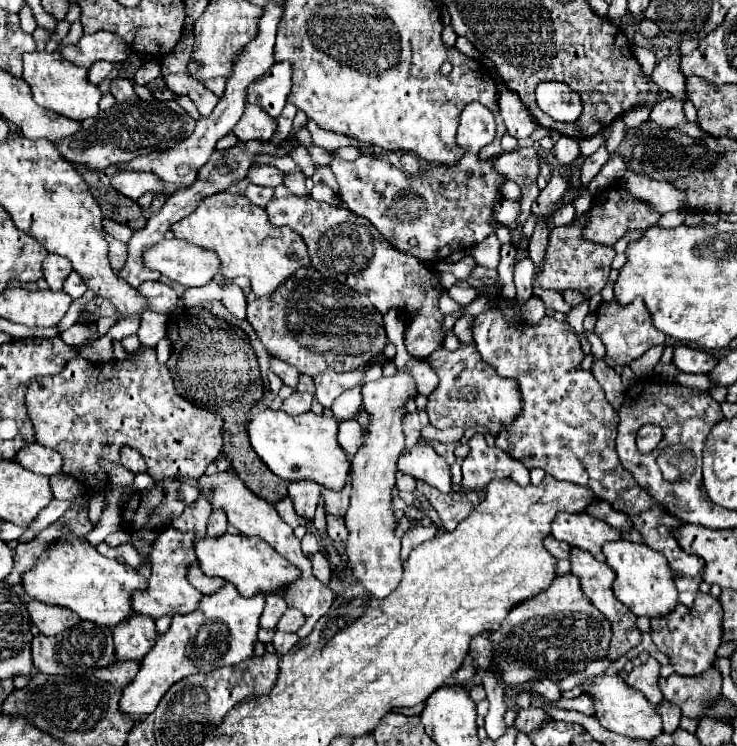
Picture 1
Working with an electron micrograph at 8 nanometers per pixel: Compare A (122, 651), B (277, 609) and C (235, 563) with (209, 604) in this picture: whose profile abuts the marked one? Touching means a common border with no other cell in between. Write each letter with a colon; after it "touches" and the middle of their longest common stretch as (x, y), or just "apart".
A: touches (151, 648)
B: touches (261, 612)
C: touches (241, 594)

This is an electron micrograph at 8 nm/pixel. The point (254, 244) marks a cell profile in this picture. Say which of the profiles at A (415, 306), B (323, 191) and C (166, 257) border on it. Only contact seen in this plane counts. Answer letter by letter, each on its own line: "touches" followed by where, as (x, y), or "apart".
A: touches (292, 230)
B: apart
C: touches (203, 248)

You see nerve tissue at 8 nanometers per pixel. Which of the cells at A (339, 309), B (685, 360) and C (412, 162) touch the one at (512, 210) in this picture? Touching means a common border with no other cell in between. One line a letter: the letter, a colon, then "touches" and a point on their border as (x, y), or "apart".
A: apart
B: apart
C: apart

